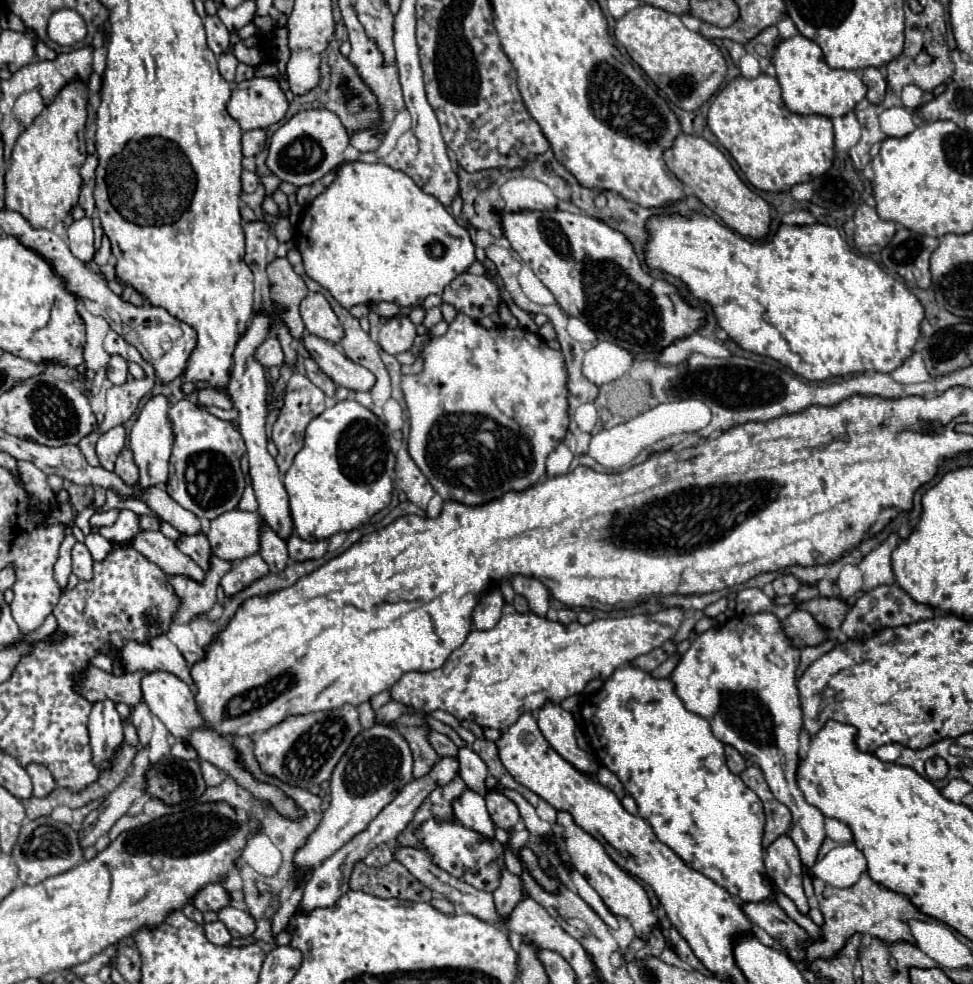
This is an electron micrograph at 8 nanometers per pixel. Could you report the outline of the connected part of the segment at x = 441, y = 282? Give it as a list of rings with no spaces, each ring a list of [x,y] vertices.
[[[354,161],[354,163],[346,163],[334,183],[324,191],[320,193],[312,203],[310,207],[304,211],[304,219],[298,227],[298,235],[296,235],[296,245],[302,253],[302,259],[304,259],[304,269],[306,273],[318,281],[324,289],[328,289],[332,293],[332,297],[344,307],[344,309],[350,309],[354,305],[370,305],[370,303],[380,303],[380,301],[388,301],[388,303],[396,303],[398,307],[420,307],[422,301],[430,295],[430,293],[436,293],[436,295],[442,295],[444,287],[454,279],[458,277],[460,273],[468,271],[468,267],[476,261],[476,255],[474,255],[474,243],[468,235],[468,231],[456,223],[456,219],[446,211],[446,207],[432,195],[424,193],[406,173],[402,171],[396,171],[384,163],[360,163],[360,161]]]

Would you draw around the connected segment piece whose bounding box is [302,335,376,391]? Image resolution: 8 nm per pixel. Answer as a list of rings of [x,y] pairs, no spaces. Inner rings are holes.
[[[306,335],[302,343],[308,349],[310,357],[336,385],[342,385],[350,391],[370,391],[374,387],[376,377],[362,365],[356,365],[354,361],[344,357],[344,353],[336,345],[316,335]]]

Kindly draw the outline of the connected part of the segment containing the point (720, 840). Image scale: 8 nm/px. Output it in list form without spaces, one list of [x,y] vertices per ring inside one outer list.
[[[622,665],[582,709],[582,723],[602,765],[618,775],[626,795],[638,803],[638,815],[646,817],[656,837],[666,843],[692,869],[704,873],[732,897],[742,901],[772,899],[772,879],[764,869],[762,831],[764,809],[760,797],[725,766],[724,745],[712,735],[708,719],[688,711],[674,691],[672,681],[654,679],[632,665]]]

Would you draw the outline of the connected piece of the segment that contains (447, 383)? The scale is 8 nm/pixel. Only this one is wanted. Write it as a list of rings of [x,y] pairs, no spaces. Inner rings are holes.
[[[458,313],[442,337],[434,337],[424,349],[424,369],[416,375],[402,377],[402,391],[408,405],[410,437],[408,451],[420,471],[428,477],[434,491],[444,501],[458,501],[464,505],[484,505],[508,491],[524,491],[540,481],[546,473],[546,457],[564,441],[568,431],[568,373],[562,351],[550,349],[546,341],[528,329],[496,327],[484,329],[480,323],[464,313]],[[470,431],[492,431],[504,445],[504,455],[490,463],[476,467],[450,469],[450,457],[460,449],[456,439],[470,437]]]

